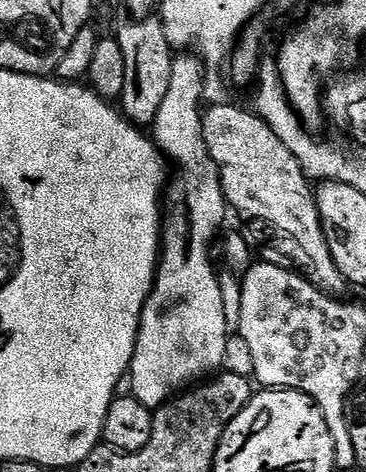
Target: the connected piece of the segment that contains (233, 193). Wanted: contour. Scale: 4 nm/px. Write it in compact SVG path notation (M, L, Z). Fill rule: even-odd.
M216 104L203 111L203 132L206 148L220 170L224 201L244 218L253 218L272 229L273 250L267 261L287 270L295 270L323 294L343 295L350 283L338 272L316 203L313 183L302 172L298 160L278 140L278 134L253 111L232 104Z

